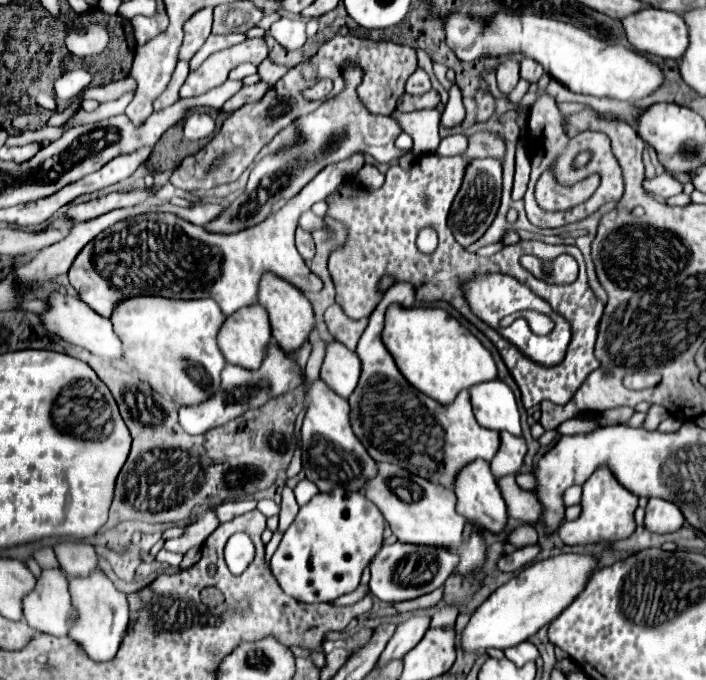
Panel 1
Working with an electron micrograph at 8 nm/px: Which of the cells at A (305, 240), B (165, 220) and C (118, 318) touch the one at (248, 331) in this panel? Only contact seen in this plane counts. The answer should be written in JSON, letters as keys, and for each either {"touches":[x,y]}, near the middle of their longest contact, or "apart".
{"A":"apart","B":{"touches":[241,307]},"C":{"touches":[217,342]}}

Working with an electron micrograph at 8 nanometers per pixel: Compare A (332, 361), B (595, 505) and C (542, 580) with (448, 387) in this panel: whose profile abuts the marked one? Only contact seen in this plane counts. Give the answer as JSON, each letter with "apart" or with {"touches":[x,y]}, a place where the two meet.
{"A":"apart","B":"apart","C":"apart"}

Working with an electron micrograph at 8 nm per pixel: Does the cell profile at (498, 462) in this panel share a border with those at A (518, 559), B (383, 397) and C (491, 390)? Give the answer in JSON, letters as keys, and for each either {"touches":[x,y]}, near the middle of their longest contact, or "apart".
{"A":"apart","B":{"touches":[497,448]},"C":{"touches":[510,433]}}

